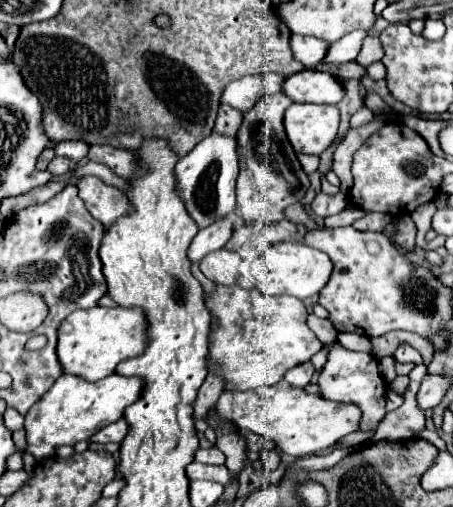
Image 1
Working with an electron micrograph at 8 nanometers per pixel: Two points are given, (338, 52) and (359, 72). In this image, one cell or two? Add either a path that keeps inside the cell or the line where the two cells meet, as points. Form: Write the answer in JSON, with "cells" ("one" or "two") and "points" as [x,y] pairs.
{"cells":"two","points":[[323,61],[325,62],[325,64],[329,64],[329,66],[337,66],[339,64],[356,60]]}

